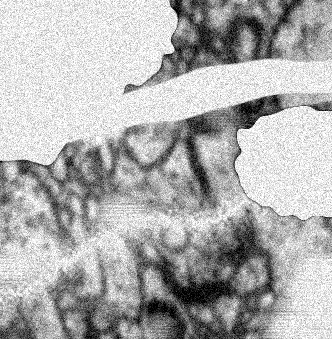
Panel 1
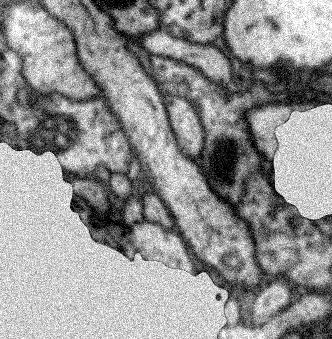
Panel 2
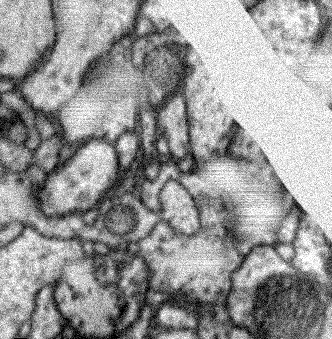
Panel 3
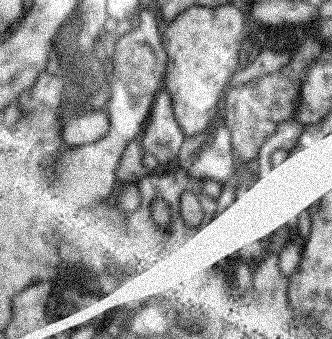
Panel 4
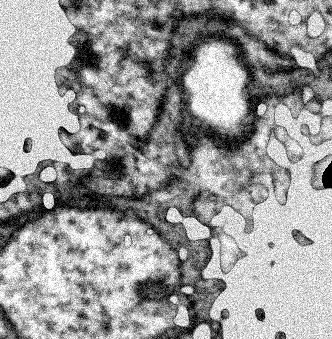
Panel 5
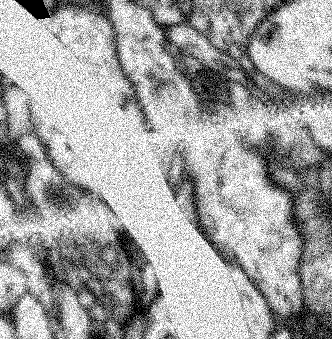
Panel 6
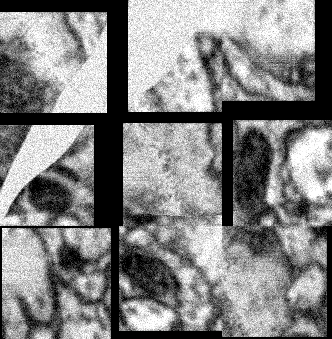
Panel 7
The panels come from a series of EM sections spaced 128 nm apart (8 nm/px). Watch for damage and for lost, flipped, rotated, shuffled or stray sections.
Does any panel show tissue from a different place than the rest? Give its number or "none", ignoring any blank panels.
5

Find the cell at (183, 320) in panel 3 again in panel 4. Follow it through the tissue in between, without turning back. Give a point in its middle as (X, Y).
(149, 321)

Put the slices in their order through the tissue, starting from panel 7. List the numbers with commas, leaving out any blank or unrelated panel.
7, 2, 6, 1, 4, 3

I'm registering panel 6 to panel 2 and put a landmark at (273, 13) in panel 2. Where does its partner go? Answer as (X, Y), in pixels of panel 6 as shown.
(289, 42)

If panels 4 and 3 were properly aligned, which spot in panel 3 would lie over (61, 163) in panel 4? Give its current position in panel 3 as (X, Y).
(98, 158)

